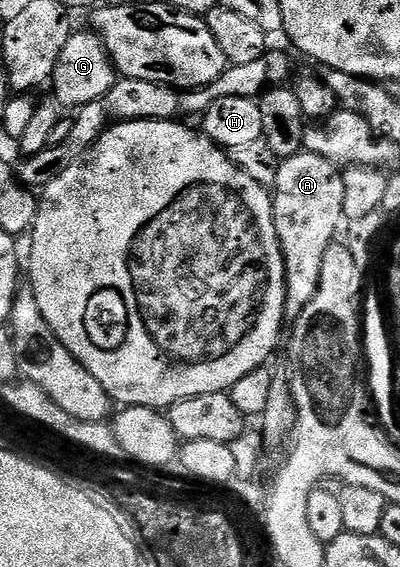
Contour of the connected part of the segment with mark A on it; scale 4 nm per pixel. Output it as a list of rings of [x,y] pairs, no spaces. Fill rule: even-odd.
[[[306,150],[281,162],[272,197],[274,229],[284,258],[286,281],[285,316],[294,321],[314,301],[322,281],[322,261],[326,261],[326,249],[333,246],[339,218],[344,217],[342,193],[344,171],[326,157],[318,157]]]

